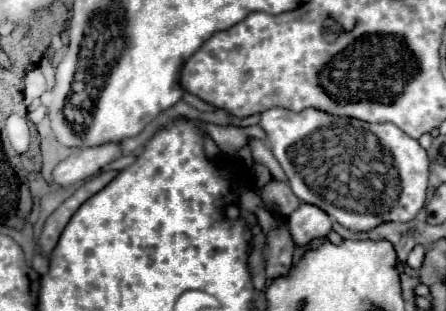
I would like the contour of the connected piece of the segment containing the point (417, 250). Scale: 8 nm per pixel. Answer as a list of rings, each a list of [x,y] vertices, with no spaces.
[[[419,244],[419,246],[415,246],[411,252],[409,252],[409,258],[407,258],[407,264],[411,266],[411,268],[419,268],[421,264],[423,264],[423,258],[425,258],[425,252],[427,252],[427,246],[423,246],[423,244]]]

